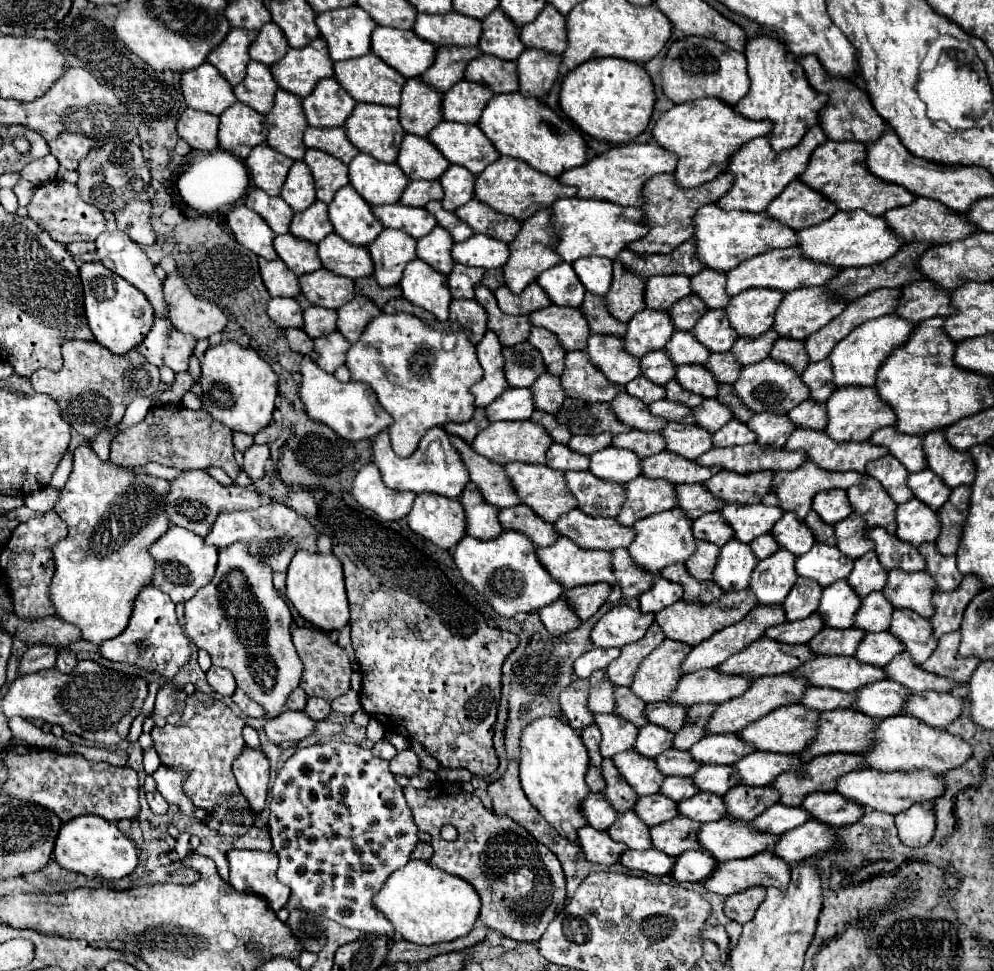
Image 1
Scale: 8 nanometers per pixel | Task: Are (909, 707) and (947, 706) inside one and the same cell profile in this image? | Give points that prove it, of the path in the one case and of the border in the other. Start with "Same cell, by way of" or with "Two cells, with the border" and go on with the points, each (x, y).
Same cell, by way of (929, 704)

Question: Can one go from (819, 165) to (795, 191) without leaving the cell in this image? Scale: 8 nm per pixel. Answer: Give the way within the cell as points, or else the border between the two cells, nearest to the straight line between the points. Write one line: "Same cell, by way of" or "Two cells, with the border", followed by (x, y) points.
Two cells, with the border (798, 179), (802, 184), (807, 184), (808, 188), (819, 192), (839, 209)

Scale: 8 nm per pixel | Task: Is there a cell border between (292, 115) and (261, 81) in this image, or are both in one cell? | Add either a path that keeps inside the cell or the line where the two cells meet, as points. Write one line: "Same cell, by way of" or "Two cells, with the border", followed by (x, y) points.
Two cells, with the border (264, 115), (265, 113), (268, 113), (270, 111), (270, 108), (272, 108), (275, 93), (279, 89)

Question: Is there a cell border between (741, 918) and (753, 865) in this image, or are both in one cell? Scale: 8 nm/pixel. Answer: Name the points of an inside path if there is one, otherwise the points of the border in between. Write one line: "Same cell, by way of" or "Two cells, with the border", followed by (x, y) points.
Two cells, with the border (726, 897), (731, 896), (733, 893), (741, 892), (742, 890), (750, 888), (750, 886), (753, 885), (762, 885), (766, 887)

